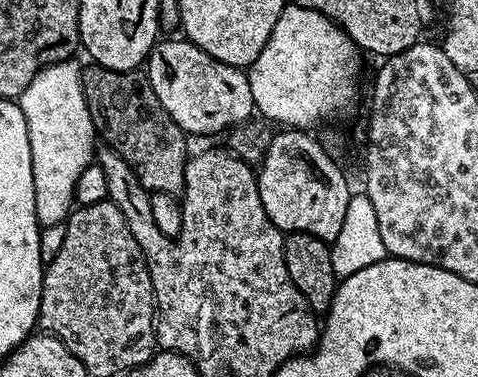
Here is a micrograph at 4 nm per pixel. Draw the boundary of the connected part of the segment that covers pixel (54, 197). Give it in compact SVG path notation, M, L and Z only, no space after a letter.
M75 58L62 60L42 68L17 100L29 130L34 209L43 228L62 225L66 221L74 205L81 171L93 162L95 156L97 133L85 102L83 66L77 61Z

